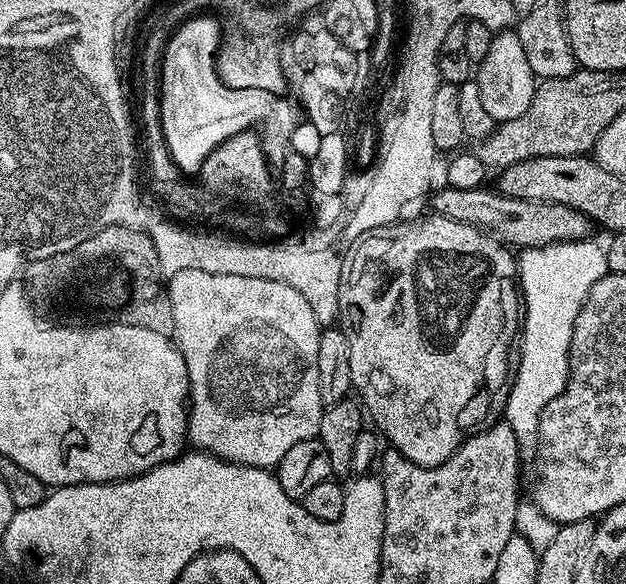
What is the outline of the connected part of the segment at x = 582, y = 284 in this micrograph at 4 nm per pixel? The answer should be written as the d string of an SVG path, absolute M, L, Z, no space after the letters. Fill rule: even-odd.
M594 239L582 241L552 242L546 246L523 248L516 257L518 263L517 280L520 282L520 301L524 306L524 316L520 321L520 345L522 350L516 353L516 368L504 397L504 420L512 427L518 440L519 450L533 450L538 444L538 428L544 407L556 395L566 390L566 381L570 378L570 344L580 307L586 302L587 295L601 277L610 272L606 250Z

